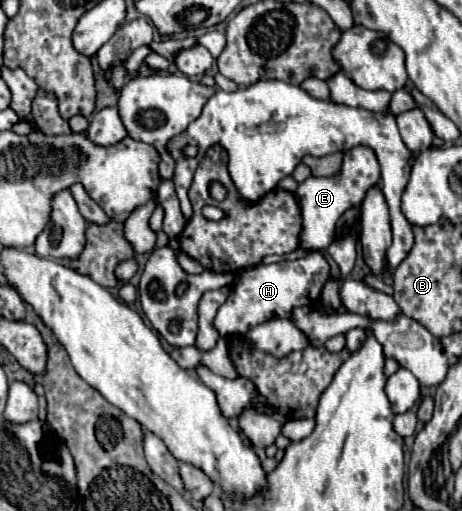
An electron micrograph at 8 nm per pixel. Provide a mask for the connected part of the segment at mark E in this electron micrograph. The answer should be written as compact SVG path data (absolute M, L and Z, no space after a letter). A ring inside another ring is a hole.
M356 146L344 152L344 162L338 174L330 178L316 178L316 176L306 178L296 190L296 198L302 210L300 248L302 250L326 250L334 242L338 218L346 210L358 208L364 202L366 192L374 188L378 182L380 182L380 166L378 166L374 152L366 146Z

